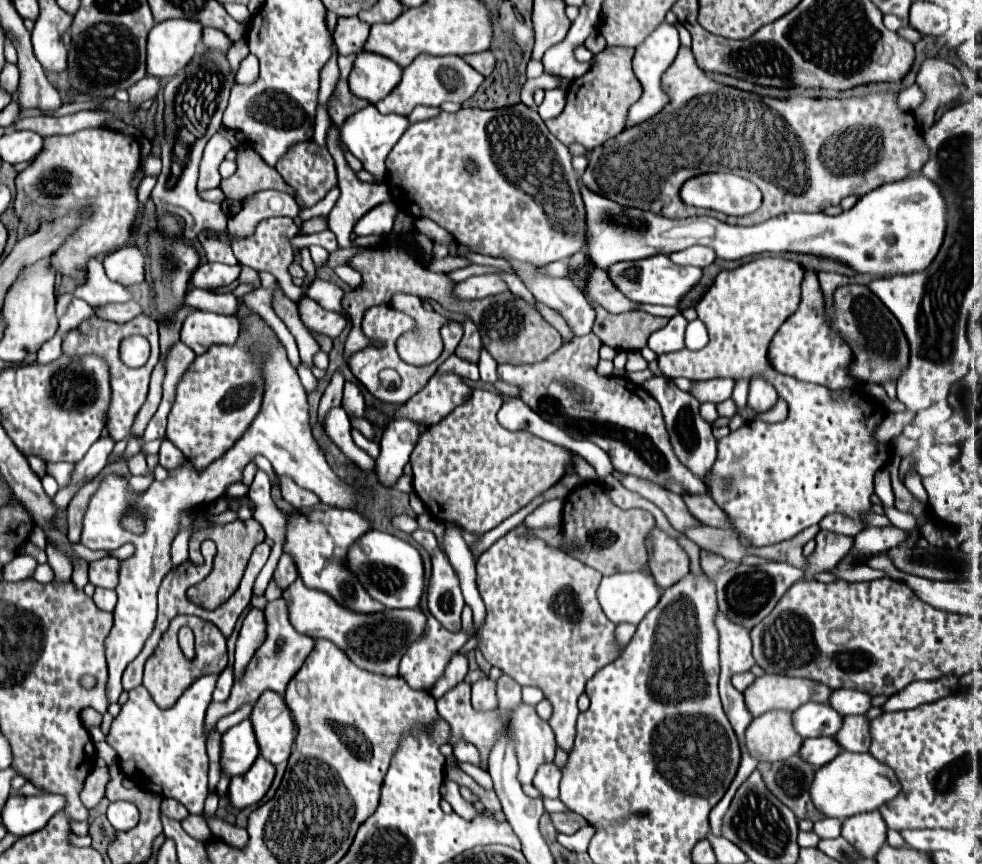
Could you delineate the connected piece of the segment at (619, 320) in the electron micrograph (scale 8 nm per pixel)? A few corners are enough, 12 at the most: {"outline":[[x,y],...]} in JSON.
{"outline":[[593,304],[593,334],[615,350],[641,350],[669,318],[611,314]]}

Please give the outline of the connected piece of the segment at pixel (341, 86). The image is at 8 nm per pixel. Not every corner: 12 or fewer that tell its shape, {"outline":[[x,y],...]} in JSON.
{"outline":[[339,80],[329,98],[331,120],[341,126],[347,116],[369,102],[355,98],[347,80]]}

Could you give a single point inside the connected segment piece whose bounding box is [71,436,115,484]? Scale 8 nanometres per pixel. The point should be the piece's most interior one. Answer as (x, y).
(95, 460)

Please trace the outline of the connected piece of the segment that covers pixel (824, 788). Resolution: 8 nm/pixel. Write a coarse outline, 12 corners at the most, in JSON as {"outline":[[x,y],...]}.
{"outline":[[841,752],[815,772],[815,808],[845,820],[901,784],[869,754]]}

